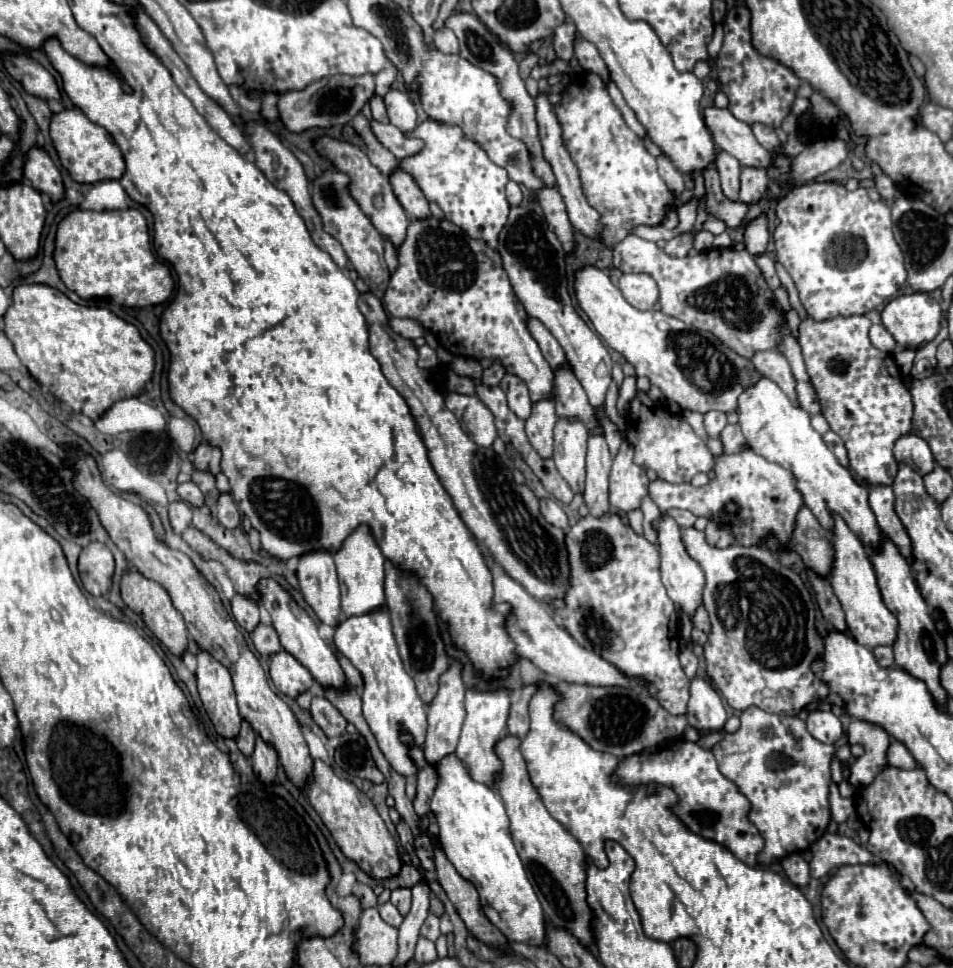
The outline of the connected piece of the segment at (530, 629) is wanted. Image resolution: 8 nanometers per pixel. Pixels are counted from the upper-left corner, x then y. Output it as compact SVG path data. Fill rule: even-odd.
M483 551L483 559L493 575L493 603L509 603L511 611L505 619L505 627L509 637L515 643L515 651L519 657L525 657L533 661L541 671L549 673L551 677L557 677L561 681L569 683L587 683L587 685L601 685L601 687L611 687L611 685L643 685L643 679L627 679L623 673L619 673L611 663L607 663L603 657L599 657L593 651L583 649L561 625L551 613L547 611L547 605L537 601L533 595L527 593L523 585L513 581L501 565L493 559L489 551Z

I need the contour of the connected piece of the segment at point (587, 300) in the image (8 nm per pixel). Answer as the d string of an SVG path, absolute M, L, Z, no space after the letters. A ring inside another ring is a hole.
M593 265L575 273L573 289L579 307L587 313L603 341L619 351L635 367L639 377L647 377L651 385L657 385L663 395L679 403L681 409L699 413L711 409L723 413L735 411L737 397L743 393L745 385L759 377L749 359L731 351L715 335L693 331L683 321L661 311L639 311L631 307L611 283L609 275Z

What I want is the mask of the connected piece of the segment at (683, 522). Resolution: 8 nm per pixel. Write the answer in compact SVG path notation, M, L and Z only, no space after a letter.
M669 509L667 511L671 517L675 517L675 521L679 523L679 527L681 529L687 529L687 527L691 527L695 521L697 521L697 517L691 513L691 511L683 511L683 509Z

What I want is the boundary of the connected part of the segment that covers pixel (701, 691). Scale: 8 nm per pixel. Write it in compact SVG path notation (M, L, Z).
M701 677L691 679L687 719L689 725L699 731L721 731L727 721L727 713L719 693L713 689L709 681Z

